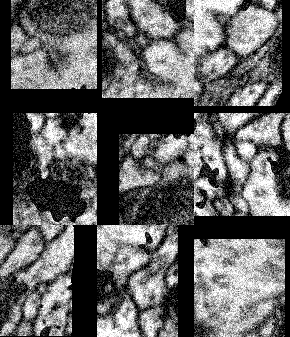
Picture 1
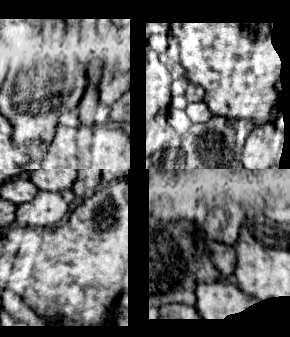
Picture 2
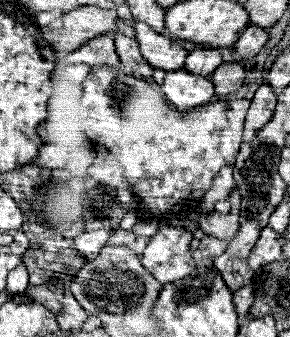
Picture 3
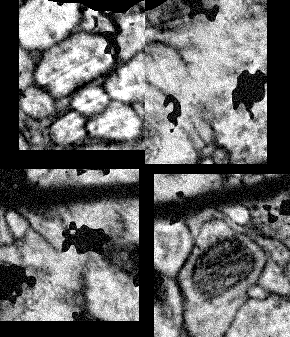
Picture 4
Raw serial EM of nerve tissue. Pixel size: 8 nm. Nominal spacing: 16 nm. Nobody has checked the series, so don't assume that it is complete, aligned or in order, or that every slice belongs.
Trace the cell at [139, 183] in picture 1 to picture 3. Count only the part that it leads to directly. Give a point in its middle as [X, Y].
[271, 247]

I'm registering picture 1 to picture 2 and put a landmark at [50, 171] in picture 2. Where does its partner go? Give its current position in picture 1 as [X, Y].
[158, 15]

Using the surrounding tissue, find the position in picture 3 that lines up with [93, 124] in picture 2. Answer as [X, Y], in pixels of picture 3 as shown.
[73, 331]

